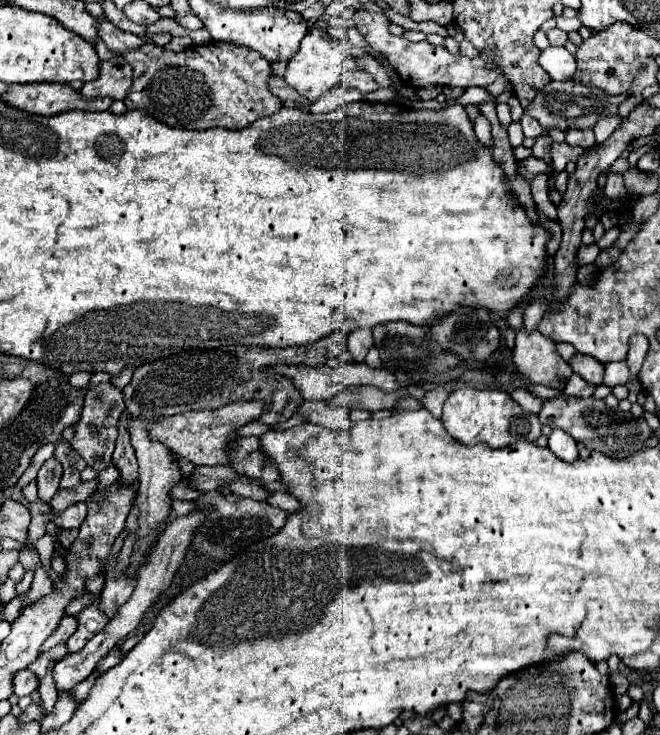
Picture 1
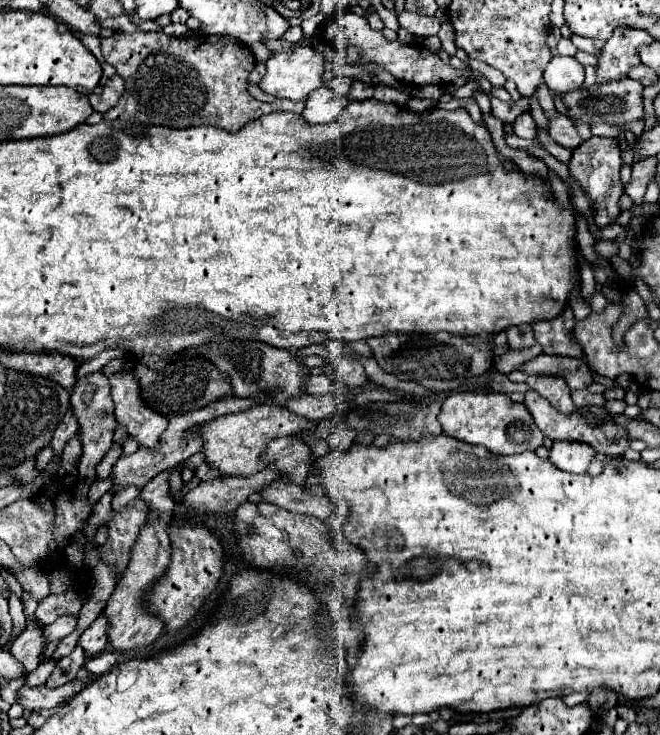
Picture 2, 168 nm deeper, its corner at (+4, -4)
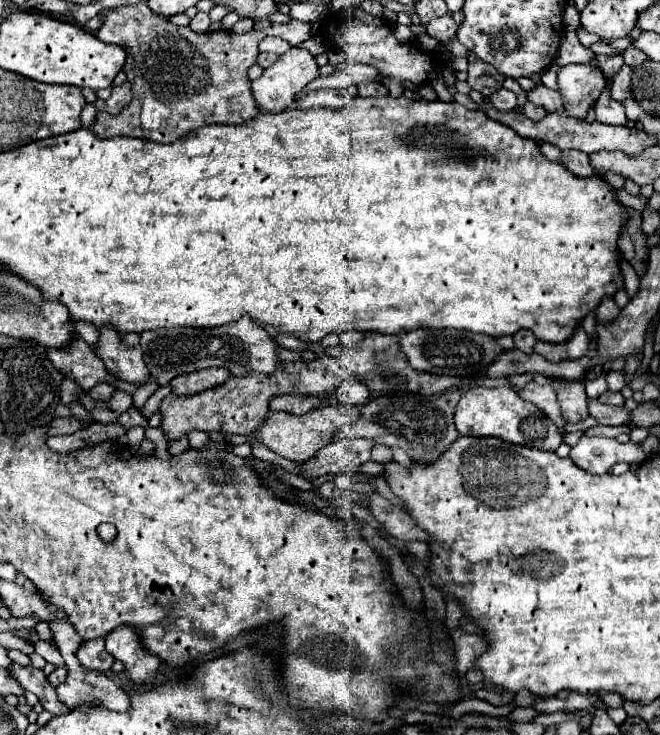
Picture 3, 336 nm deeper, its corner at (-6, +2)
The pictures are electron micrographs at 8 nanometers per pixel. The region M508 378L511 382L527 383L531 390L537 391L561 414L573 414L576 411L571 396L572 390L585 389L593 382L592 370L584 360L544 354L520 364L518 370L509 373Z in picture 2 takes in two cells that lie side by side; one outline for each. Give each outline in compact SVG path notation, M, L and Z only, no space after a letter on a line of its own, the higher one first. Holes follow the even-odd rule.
M540 354L537 357L520 364L518 370L527 375L561 377L571 390L585 389L593 382L592 370L584 360L560 356Z
M521 370L509 373L508 378L515 383L527 383L561 414L573 414L576 406L572 401L571 388L561 377L527 375Z

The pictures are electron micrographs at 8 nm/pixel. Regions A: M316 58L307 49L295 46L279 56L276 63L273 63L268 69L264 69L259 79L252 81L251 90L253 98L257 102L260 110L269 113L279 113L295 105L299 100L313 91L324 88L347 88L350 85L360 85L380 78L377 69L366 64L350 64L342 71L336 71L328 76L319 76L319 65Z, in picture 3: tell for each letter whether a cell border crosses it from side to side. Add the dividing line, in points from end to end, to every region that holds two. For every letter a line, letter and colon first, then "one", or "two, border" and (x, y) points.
A: two, border (320, 76), (311, 80), (295, 96), (296, 99)

